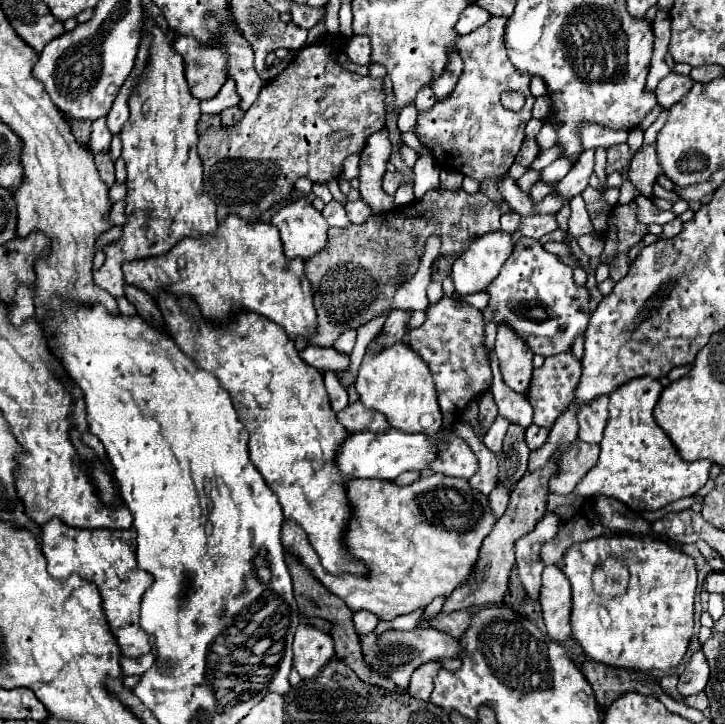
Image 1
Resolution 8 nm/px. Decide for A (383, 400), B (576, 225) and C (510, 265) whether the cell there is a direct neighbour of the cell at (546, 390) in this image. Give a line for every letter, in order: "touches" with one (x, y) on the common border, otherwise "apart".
A: apart
B: apart
C: touches (557, 353)

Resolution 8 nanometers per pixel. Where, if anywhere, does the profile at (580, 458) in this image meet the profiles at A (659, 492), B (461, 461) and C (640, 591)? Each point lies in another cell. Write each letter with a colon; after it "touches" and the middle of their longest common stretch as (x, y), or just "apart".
A: touches (581, 478)
B: apart
C: apart

